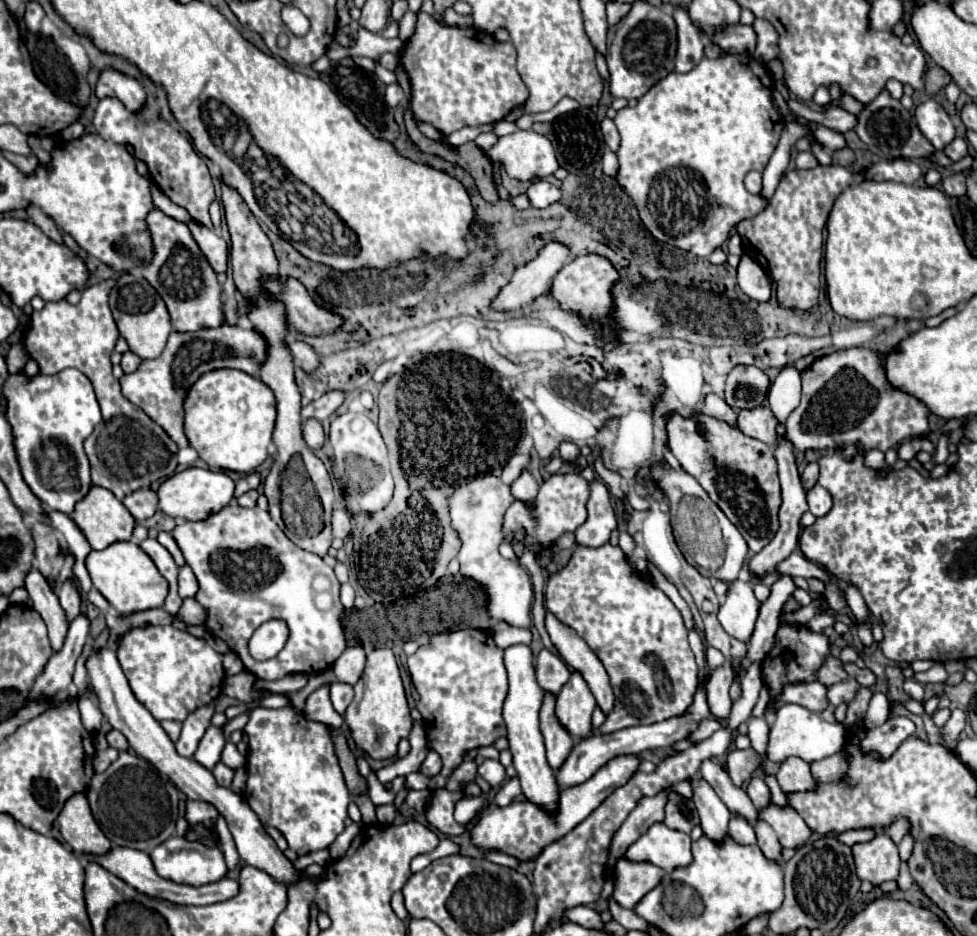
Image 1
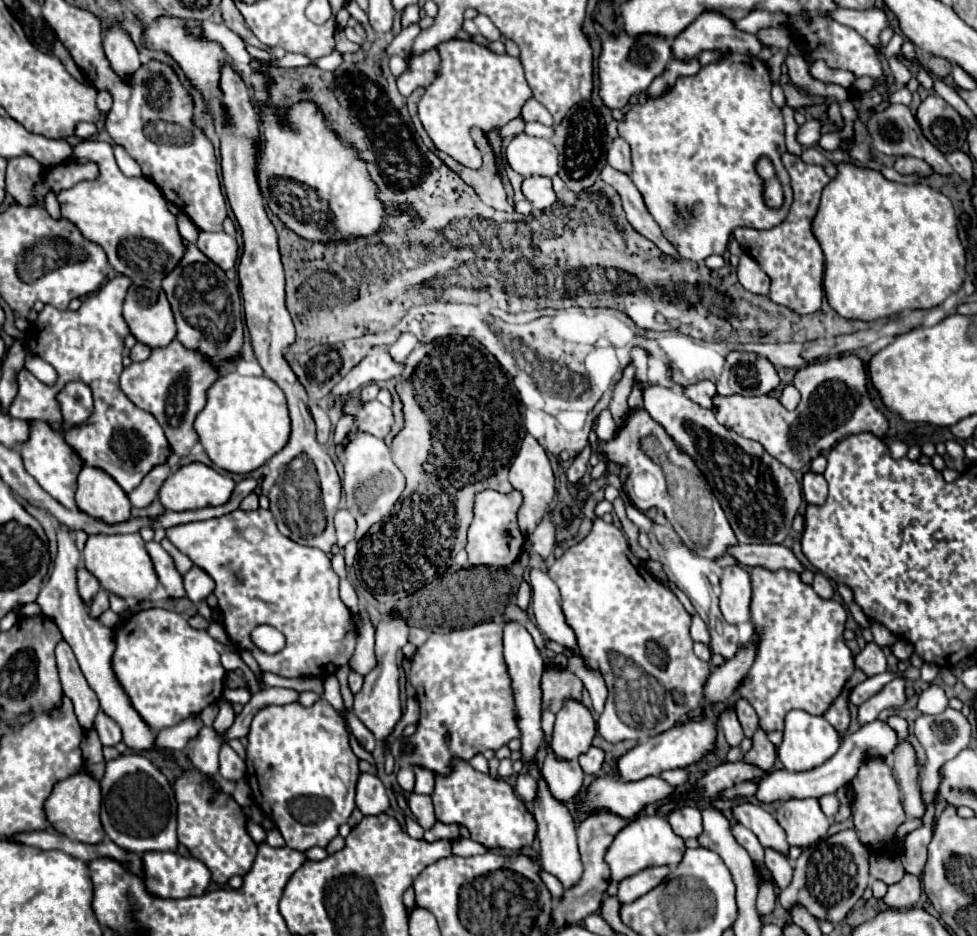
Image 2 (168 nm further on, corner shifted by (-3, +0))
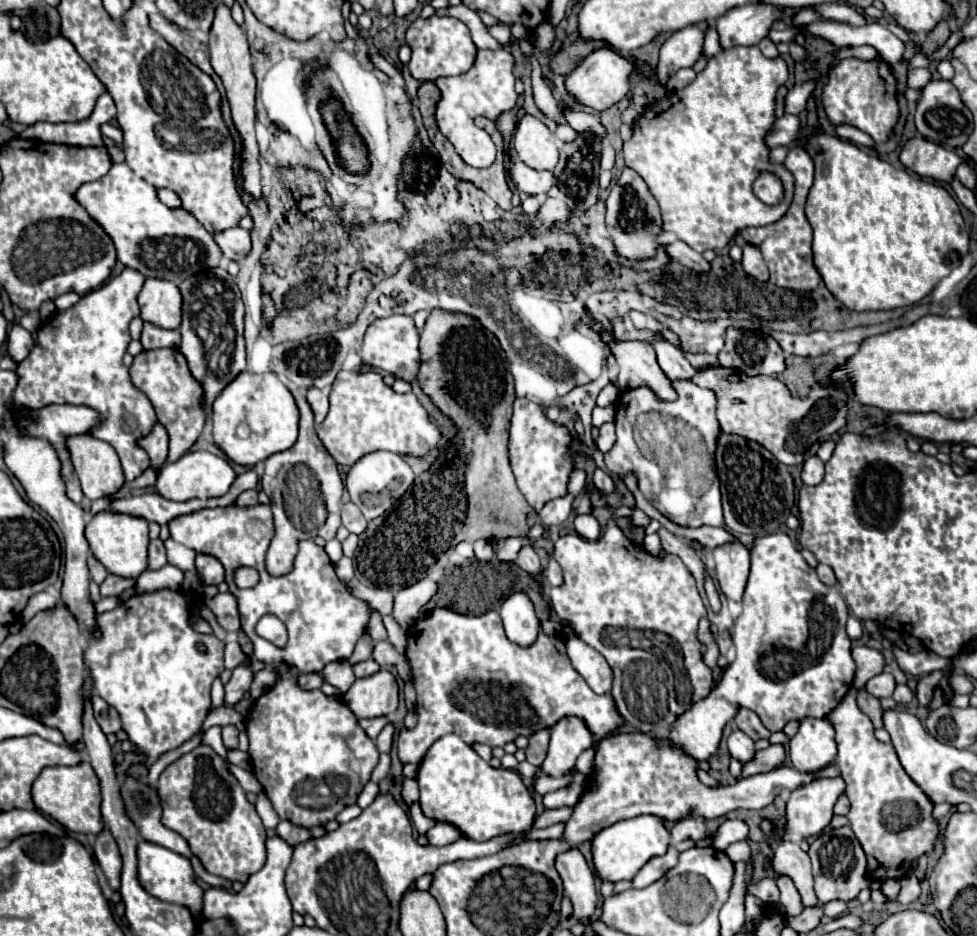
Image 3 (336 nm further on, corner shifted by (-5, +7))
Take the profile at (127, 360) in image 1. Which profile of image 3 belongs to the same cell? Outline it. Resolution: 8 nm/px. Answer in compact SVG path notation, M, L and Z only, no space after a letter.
M149 322L143 324L143 332L141 332L141 344L143 344L143 350L165 348L165 346L177 348L179 342L181 342L179 330L161 330L159 326L153 326L153 324L149 324Z

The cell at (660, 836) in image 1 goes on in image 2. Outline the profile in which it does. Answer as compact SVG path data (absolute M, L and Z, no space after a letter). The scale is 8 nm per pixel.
M641 815L633 821L629 821L629 825L625 825L613 839L613 843L607 847L605 853L605 861L611 869L611 881L619 883L647 867L653 865L667 865L667 867L675 867L681 857L685 853L685 843L681 837L677 837L671 829L671 825L667 823L665 817L661 815Z

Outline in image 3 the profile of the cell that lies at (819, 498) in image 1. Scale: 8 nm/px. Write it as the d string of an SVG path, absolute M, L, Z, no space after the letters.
M817 456L807 458L803 464L803 472L801 472L803 484L805 486L817 486L823 482L823 476L825 476L825 464Z

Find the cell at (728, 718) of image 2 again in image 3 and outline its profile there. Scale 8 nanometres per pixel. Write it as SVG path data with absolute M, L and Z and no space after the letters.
M739 728L733 730L733 734L727 738L727 744L729 744L729 752L733 758L737 758L739 762L747 762L749 758L753 758L755 754L755 746L753 746L753 740L743 734Z

